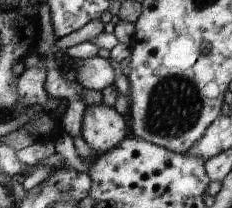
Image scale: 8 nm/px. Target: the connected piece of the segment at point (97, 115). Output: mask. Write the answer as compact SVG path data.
M101 103L85 110L81 135L95 155L102 155L126 139L128 125L116 109Z

